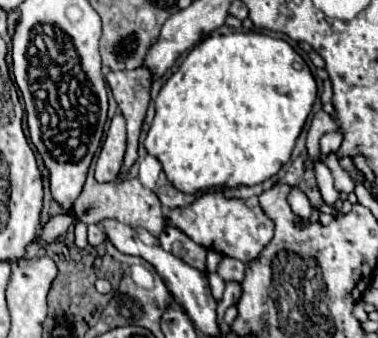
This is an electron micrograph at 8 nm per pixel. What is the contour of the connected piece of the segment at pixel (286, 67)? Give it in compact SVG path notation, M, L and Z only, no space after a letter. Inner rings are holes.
M232 32L228 36L214 34L214 36L204 38L198 46L194 46L188 52L188 56L184 58L184 62L180 64L180 68L164 82L164 86L156 98L156 116L154 116L154 122L146 134L144 146L146 146L148 154L152 154L160 160L168 182L184 194L194 194L194 192L200 192L206 188L236 188L242 184L254 186L254 184L260 184L268 178L272 178L290 160L292 148L294 148L296 138L300 136L300 130L302 130L302 126L312 110L314 100L316 100L316 82L314 82L312 72L308 70L304 60L292 50L292 46L288 42L284 42L282 38L272 38L272 36L260 34L260 32ZM234 168L240 168L244 172L244 176L234 178Z

